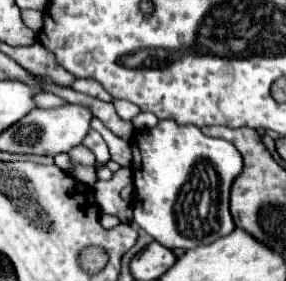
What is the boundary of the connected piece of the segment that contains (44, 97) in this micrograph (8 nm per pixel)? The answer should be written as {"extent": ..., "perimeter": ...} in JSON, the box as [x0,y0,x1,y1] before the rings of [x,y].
{"extent":[34,91,67,109],"perimeter":[[[40,91],[36,95],[34,95],[34,101],[39,108],[46,109],[67,104],[66,100],[44,91]]]}

